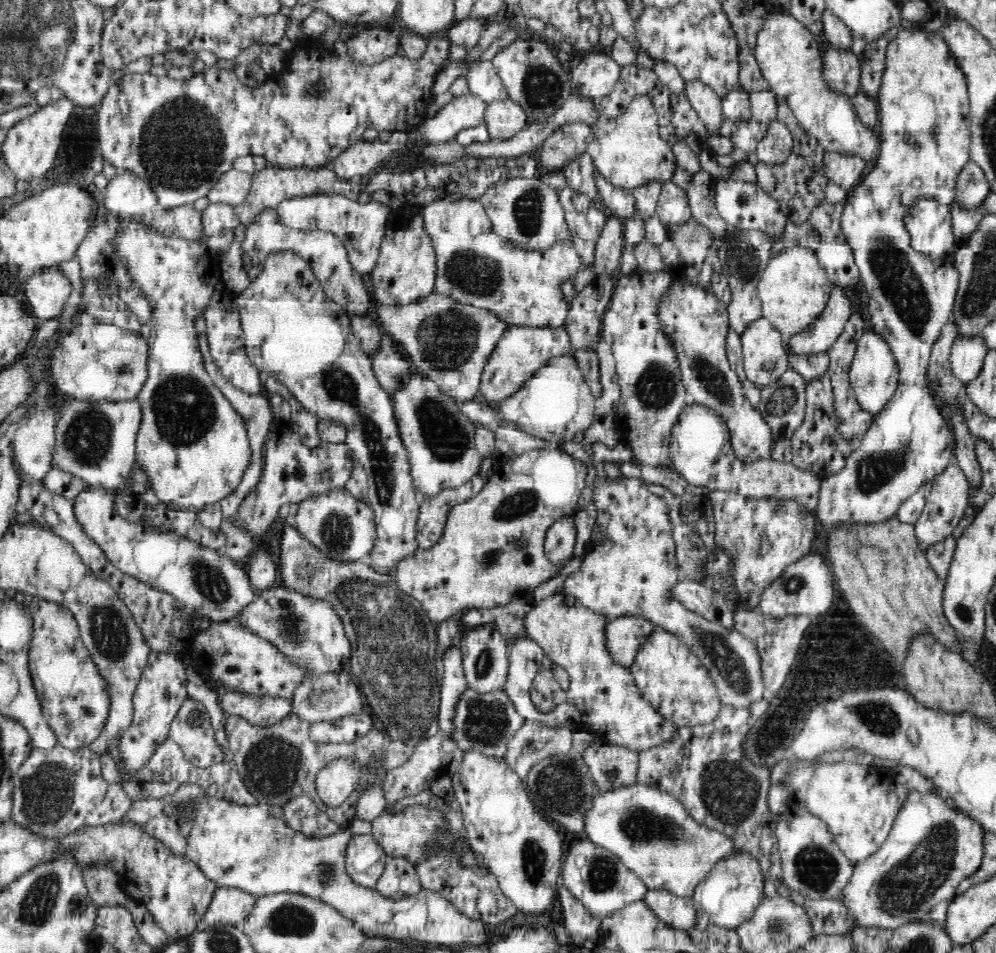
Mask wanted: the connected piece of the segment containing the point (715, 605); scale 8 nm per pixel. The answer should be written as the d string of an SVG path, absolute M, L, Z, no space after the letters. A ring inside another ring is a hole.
M682 578L674 586L674 597L699 616L725 628L735 628L735 614L727 605L725 597L708 584Z

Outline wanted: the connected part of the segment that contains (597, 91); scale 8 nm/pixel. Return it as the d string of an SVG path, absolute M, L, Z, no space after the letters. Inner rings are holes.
M598 49L575 59L570 69L574 91L586 99L599 101L616 86L622 67L608 53Z

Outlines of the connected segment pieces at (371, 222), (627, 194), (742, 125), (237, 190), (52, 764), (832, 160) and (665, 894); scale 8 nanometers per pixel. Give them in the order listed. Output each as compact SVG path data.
M322 194L318 196L298 196L284 200L276 209L280 221L287 227L303 231L324 231L334 233L346 248L348 260L360 274L372 273L379 258L381 240L386 232L391 206L382 202L360 204L343 194Z
M596 172L594 185L600 197L600 204L609 210L614 217L619 219L633 215L634 204L636 204L633 191L612 185L604 175Z
M752 116L748 120L729 120L728 117L723 117L718 133L725 139L732 140L736 149L740 148L746 153L756 152L766 134L767 126L768 124L759 122Z
M234 167L220 175L218 183L210 190L208 199L210 203L243 204L250 194L251 174L240 172Z
M58 745L51 750L35 748L30 758L20 767L13 779L12 806L9 812L11 821L30 831L34 837L54 838L60 840L80 830L80 828L100 826L119 822L130 810L132 799L118 783L110 783L102 775L100 754L92 748L85 747L81 750L72 750Z
M825 150L823 166L826 175L849 192L861 182L860 176L862 176L867 162L862 156Z
M649 890L644 896L646 904L656 916L672 928L688 931L698 924L698 911L693 897L678 896L668 890Z

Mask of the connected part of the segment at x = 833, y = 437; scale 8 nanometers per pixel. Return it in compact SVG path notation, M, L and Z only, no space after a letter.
M826 372L816 375L805 385L805 415L802 424L794 429L791 438L792 464L823 479L837 473L846 464L855 445L841 438L836 430L836 423L833 422L834 397L830 374Z

